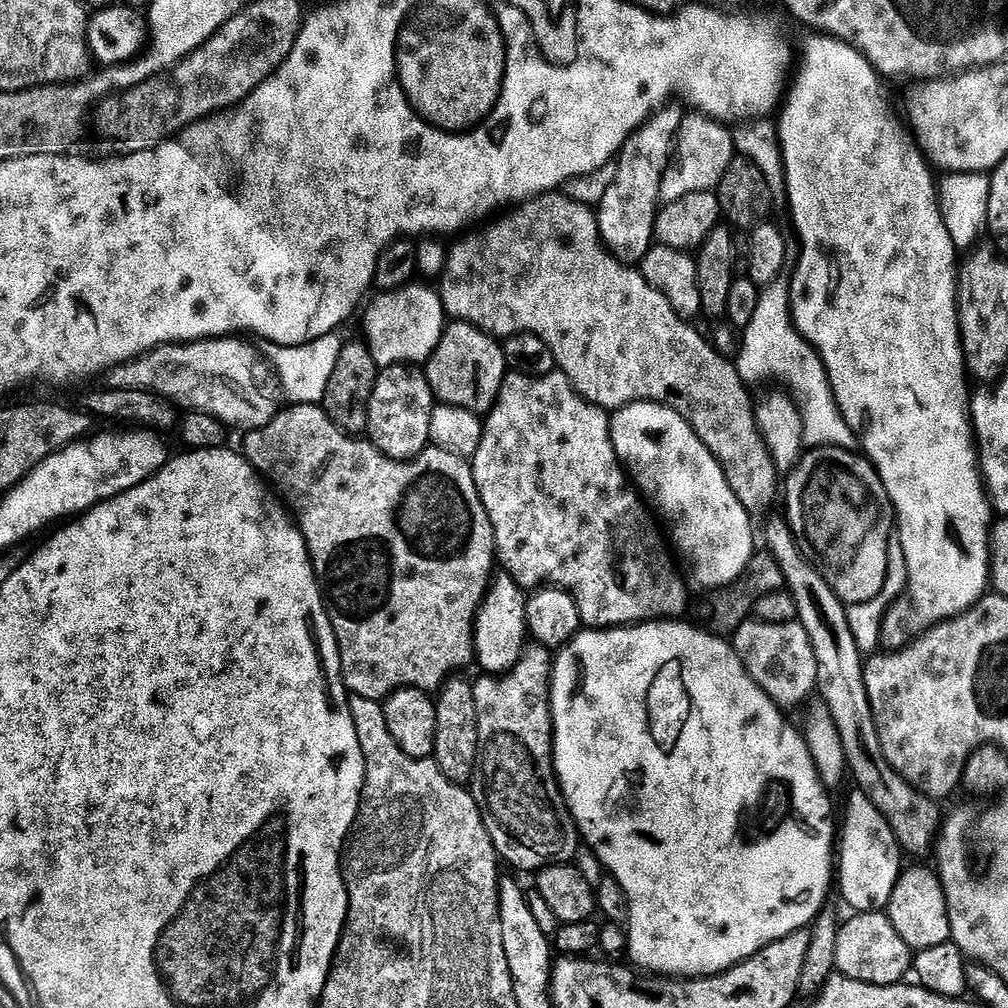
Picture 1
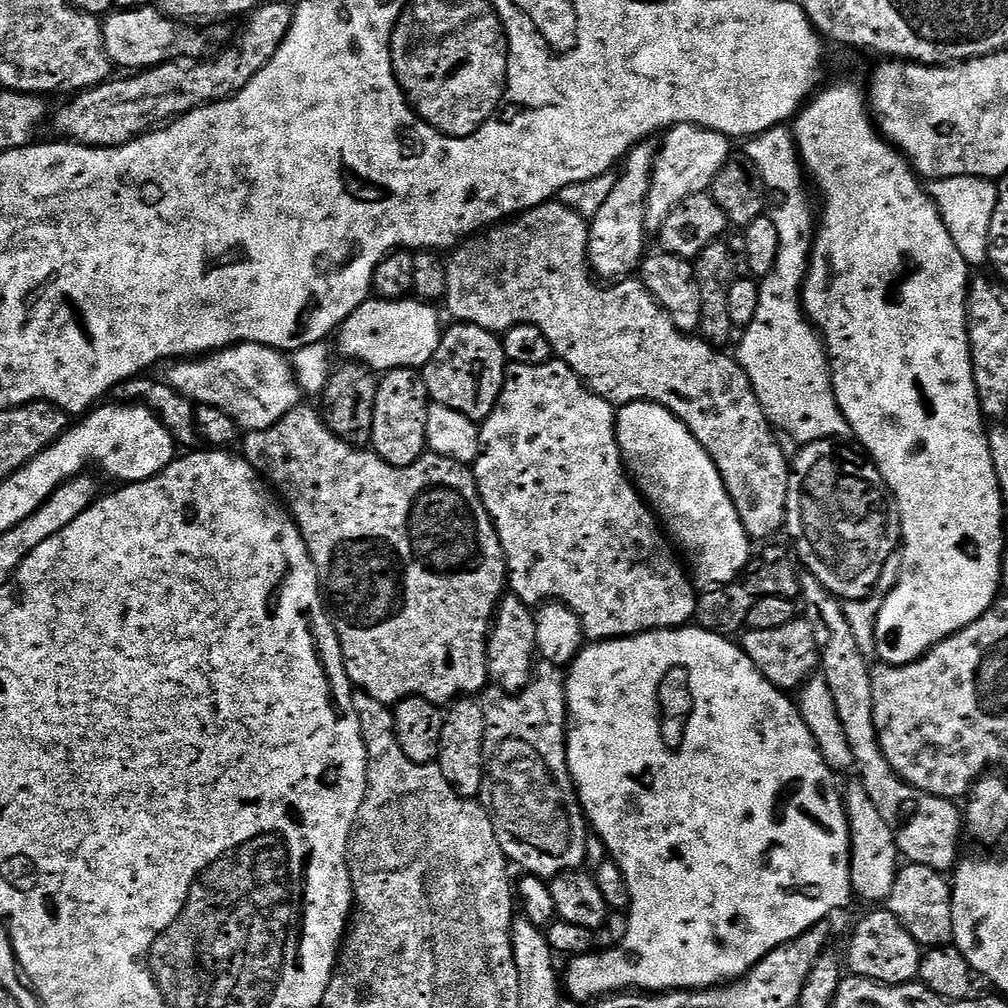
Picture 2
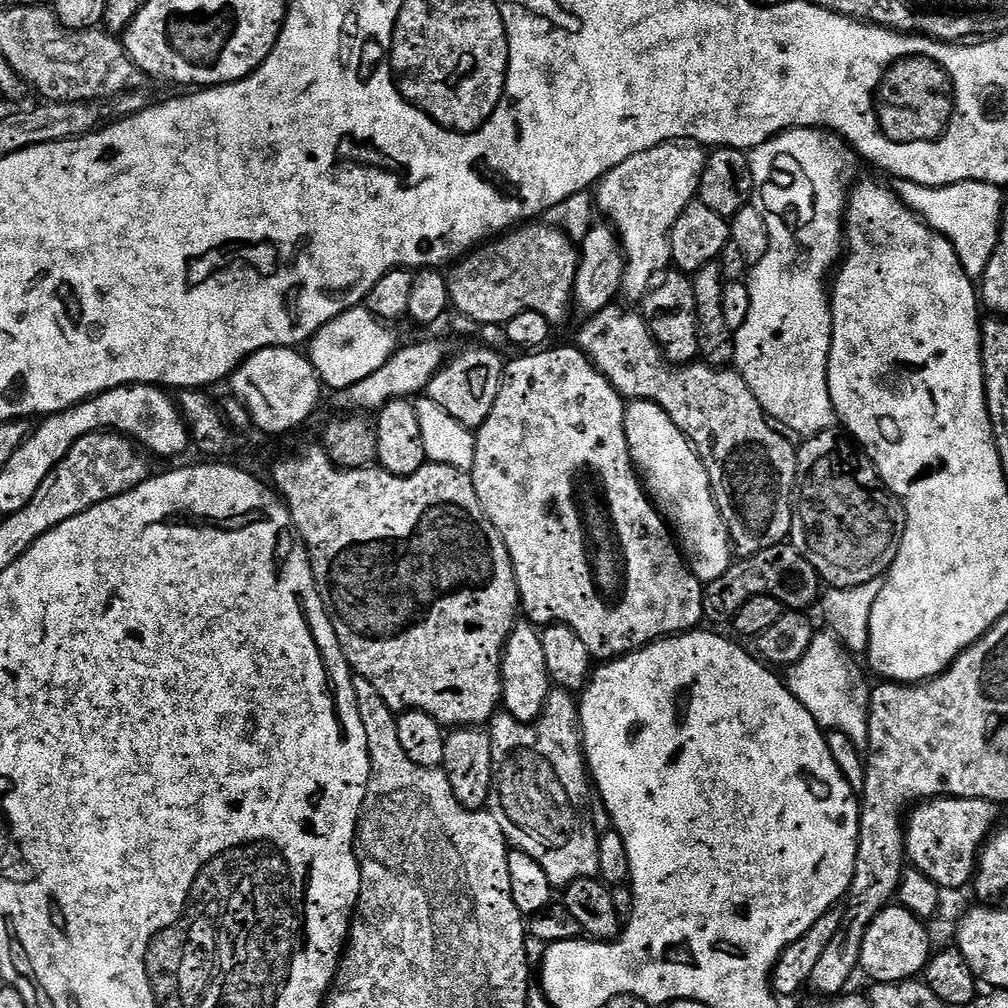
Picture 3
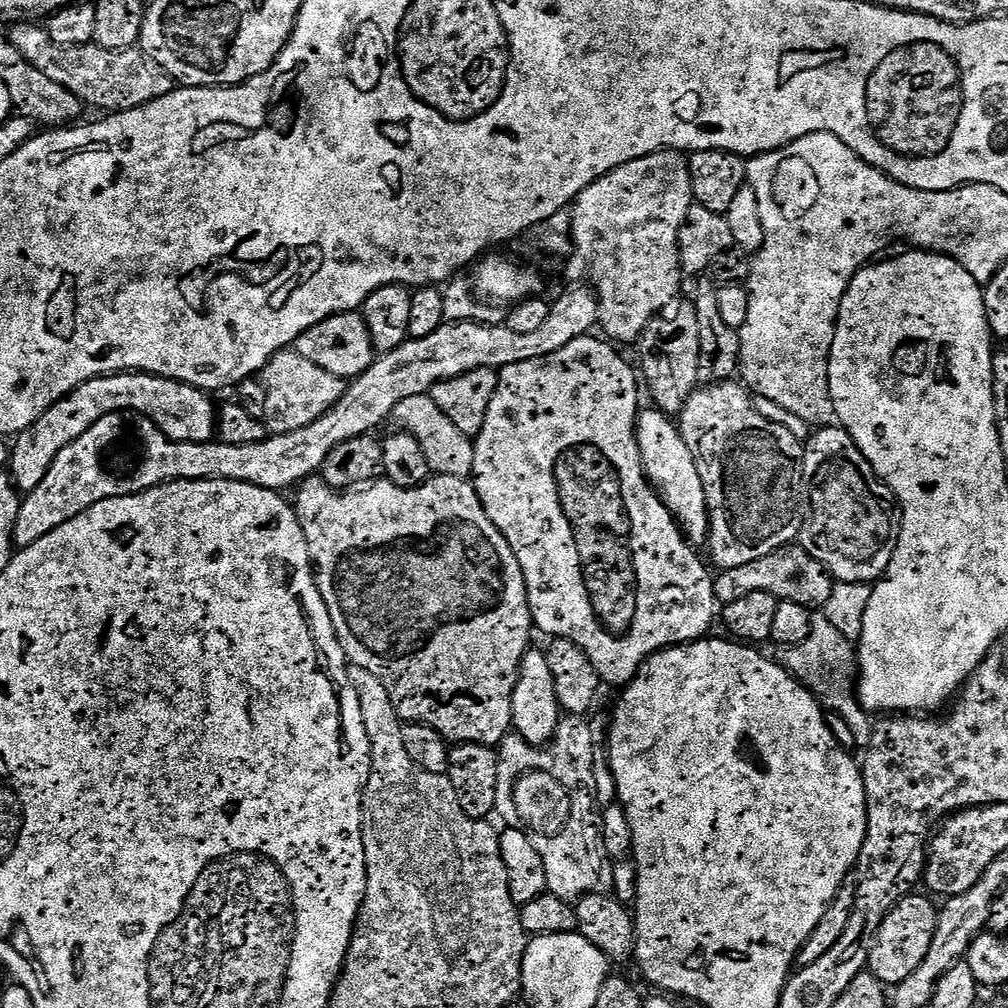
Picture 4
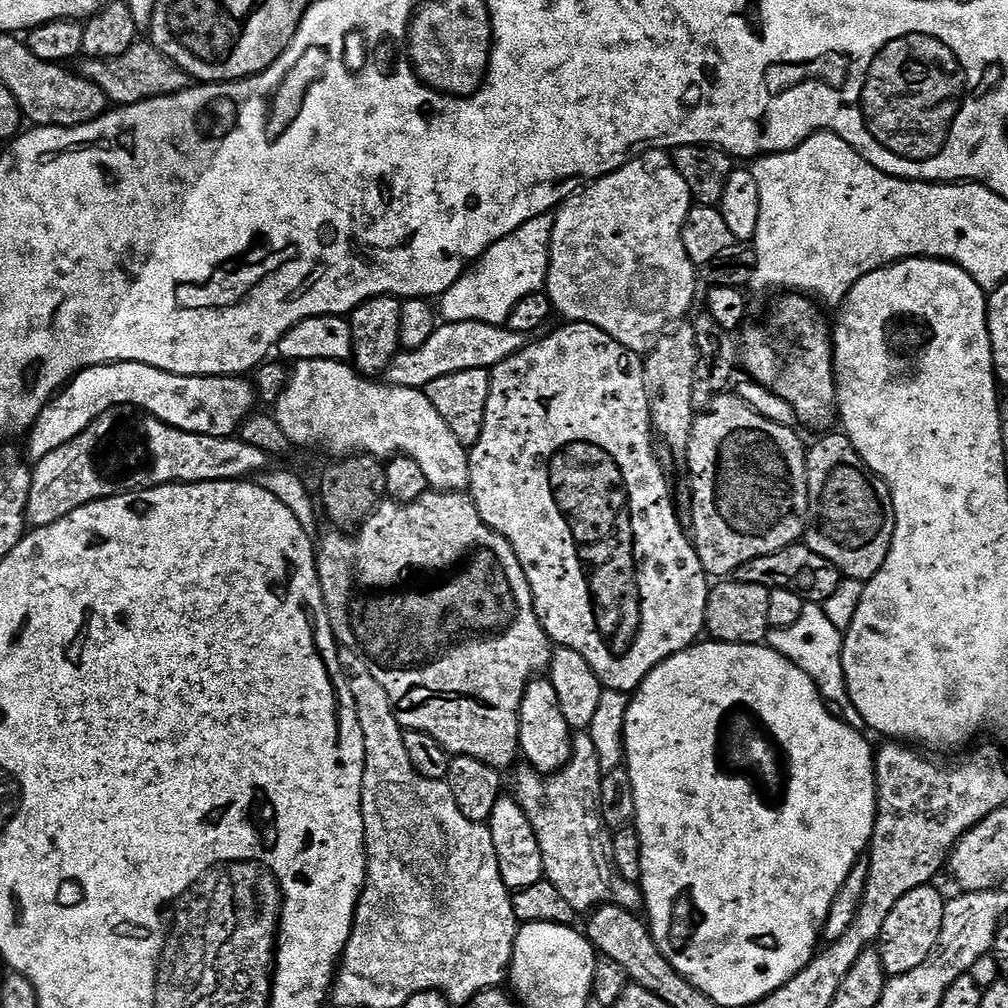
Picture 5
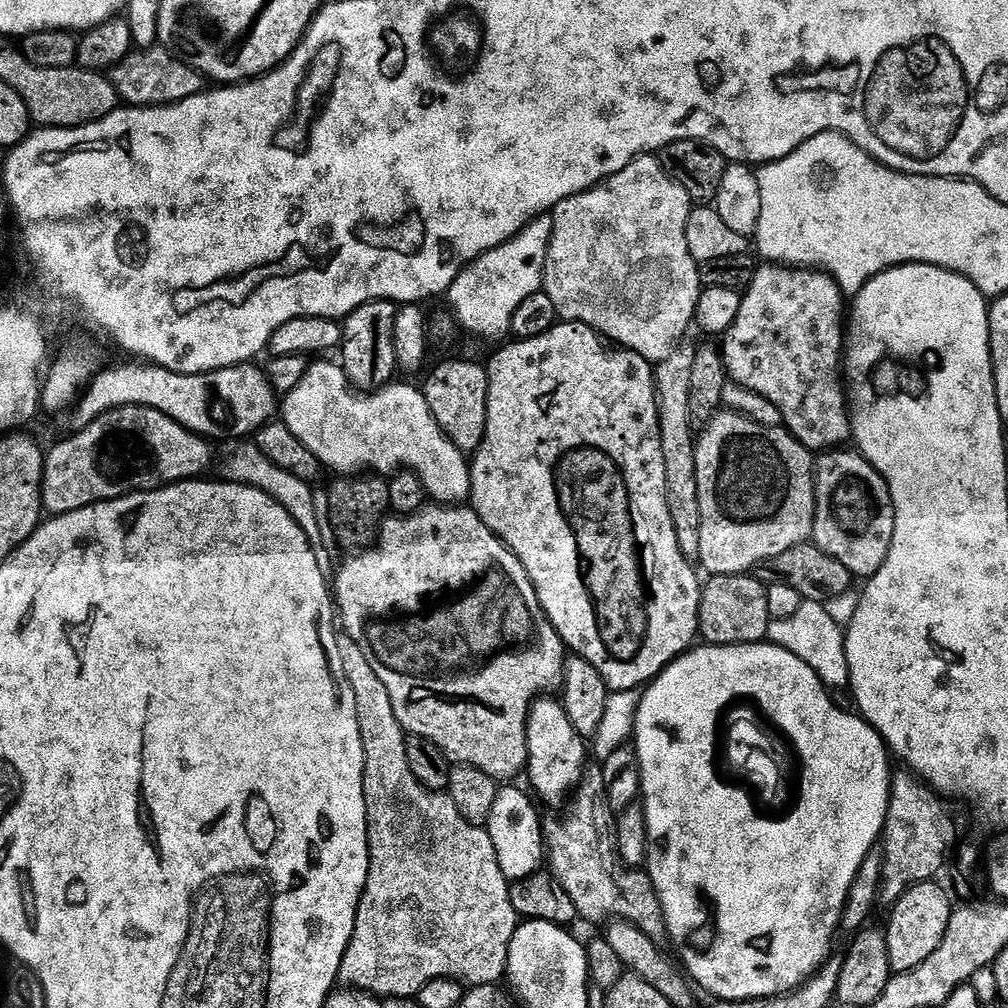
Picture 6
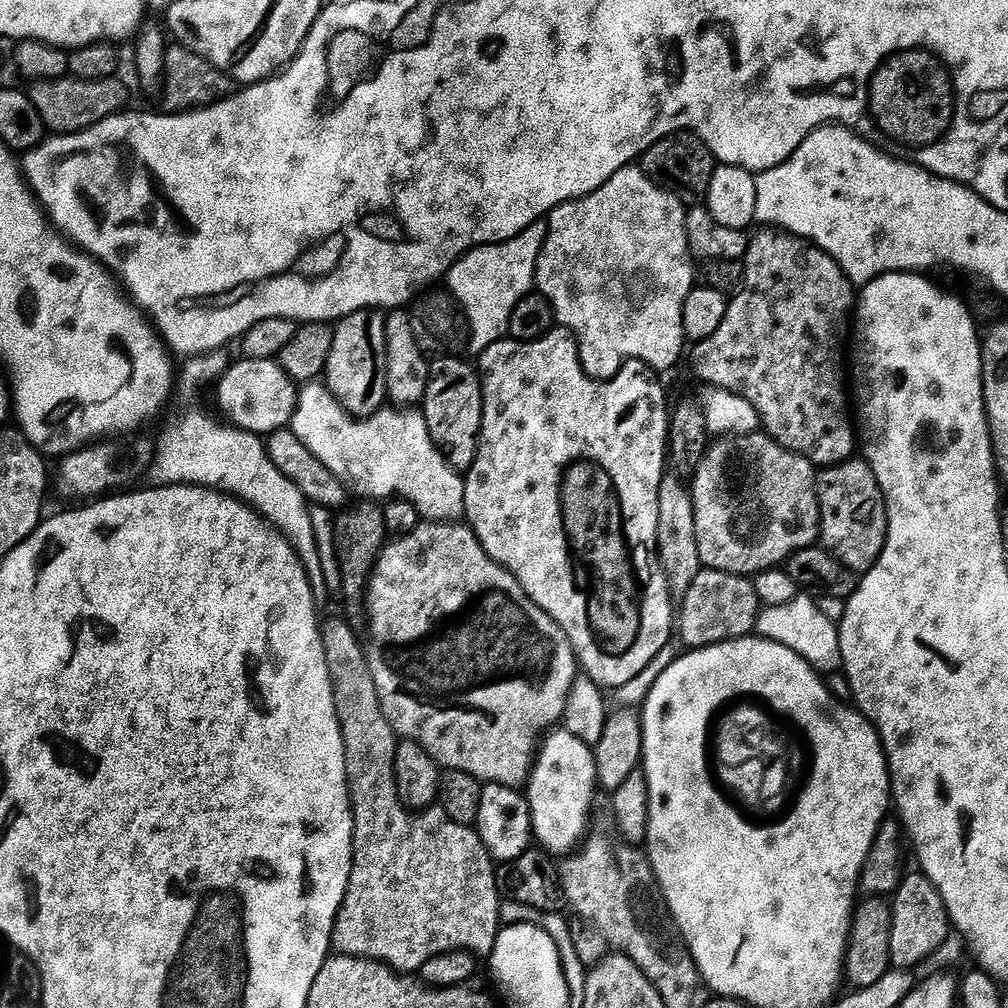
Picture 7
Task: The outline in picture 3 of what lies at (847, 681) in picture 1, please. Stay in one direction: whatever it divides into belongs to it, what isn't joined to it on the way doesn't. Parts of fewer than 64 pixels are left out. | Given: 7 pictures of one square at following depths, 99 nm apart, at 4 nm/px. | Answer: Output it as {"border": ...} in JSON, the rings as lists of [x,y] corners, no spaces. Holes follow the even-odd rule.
{"border":[[[941,796],[917,803],[906,816],[904,854],[907,863],[940,890],[964,888],[967,884],[969,887],[976,875],[980,849],[997,827],[996,812],[997,805],[990,800],[961,796]]]}

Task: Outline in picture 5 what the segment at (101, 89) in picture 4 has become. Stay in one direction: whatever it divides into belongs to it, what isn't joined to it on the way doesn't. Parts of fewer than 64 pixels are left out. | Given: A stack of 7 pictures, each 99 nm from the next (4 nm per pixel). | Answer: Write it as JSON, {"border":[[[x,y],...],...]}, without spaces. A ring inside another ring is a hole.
{"border":[[[137,42],[126,54],[109,60],[83,61],[84,65],[78,68],[94,86],[98,86],[108,96],[113,105],[137,104],[143,100],[153,100],[159,96],[177,96],[179,92],[189,87],[190,77],[178,67],[166,54],[162,54],[151,42]]]}

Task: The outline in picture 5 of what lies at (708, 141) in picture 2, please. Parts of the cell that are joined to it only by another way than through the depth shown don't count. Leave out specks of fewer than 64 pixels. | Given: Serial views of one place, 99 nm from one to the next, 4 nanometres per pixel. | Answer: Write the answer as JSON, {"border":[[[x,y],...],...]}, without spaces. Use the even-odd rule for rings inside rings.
{"border":[[[649,150],[629,160],[617,172],[603,176],[600,180],[591,181],[587,187],[577,192],[575,196],[565,200],[554,212],[556,221],[554,222],[548,282],[546,285],[546,291],[553,309],[559,315],[561,312],[565,316],[563,318],[565,321],[598,326],[598,330],[602,330],[606,334],[610,334],[610,338],[622,342],[622,346],[626,346],[635,352],[643,353],[649,347],[653,338],[659,337],[669,326],[680,322],[675,322],[675,320],[682,319],[691,310],[692,303],[696,300],[698,268],[697,265],[690,262],[690,258],[686,254],[686,246],[682,242],[682,230],[692,207],[694,207],[694,201],[690,194],[690,186],[686,186],[686,181],[682,178],[682,174],[678,174],[678,170],[672,165],[671,155],[664,150]]]}

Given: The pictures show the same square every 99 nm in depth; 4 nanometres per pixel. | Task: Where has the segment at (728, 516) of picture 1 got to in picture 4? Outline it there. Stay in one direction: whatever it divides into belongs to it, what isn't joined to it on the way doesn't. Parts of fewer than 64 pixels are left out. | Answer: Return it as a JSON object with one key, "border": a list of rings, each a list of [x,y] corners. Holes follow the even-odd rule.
{"border":[[[659,410],[641,411],[636,417],[636,441],[642,458],[644,474],[648,477],[660,501],[676,520],[684,534],[684,539],[693,546],[704,546],[708,542],[708,507],[702,490],[702,480],[698,478],[698,468],[679,427]]]}

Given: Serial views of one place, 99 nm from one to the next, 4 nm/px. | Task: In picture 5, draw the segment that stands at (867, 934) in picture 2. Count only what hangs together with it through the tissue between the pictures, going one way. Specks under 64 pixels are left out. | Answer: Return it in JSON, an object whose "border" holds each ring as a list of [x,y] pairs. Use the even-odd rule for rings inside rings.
{"border":[[[924,884],[921,888],[910,890],[910,894],[903,896],[898,901],[898,906],[890,910],[890,918],[886,918],[886,926],[882,926],[882,934],[878,941],[882,966],[888,976],[906,974],[922,966],[922,962],[930,958],[938,942],[938,934],[942,934],[945,903],[946,896],[943,896],[936,886]]]}

